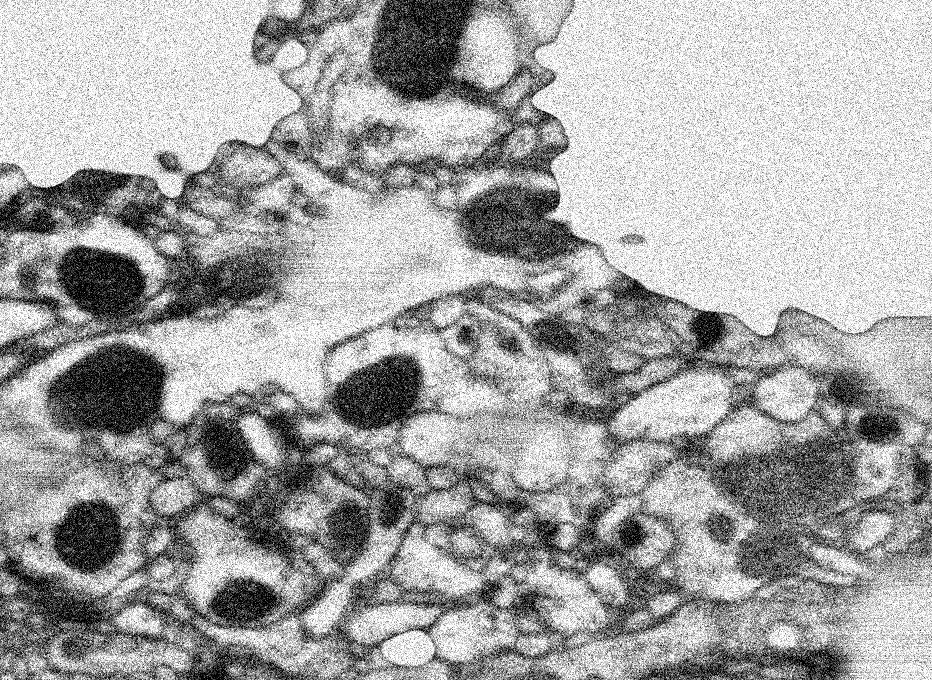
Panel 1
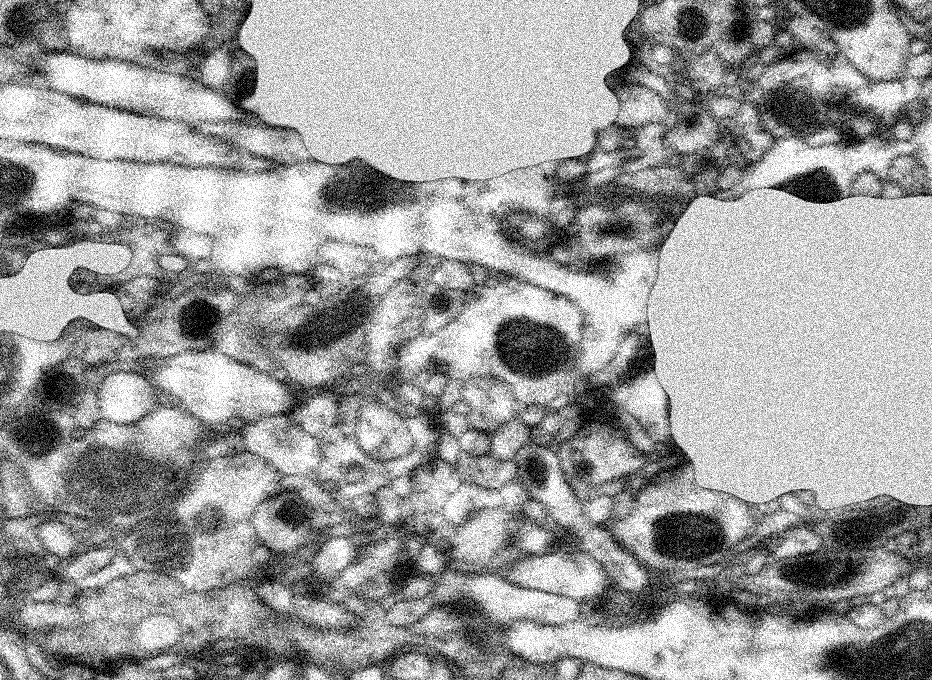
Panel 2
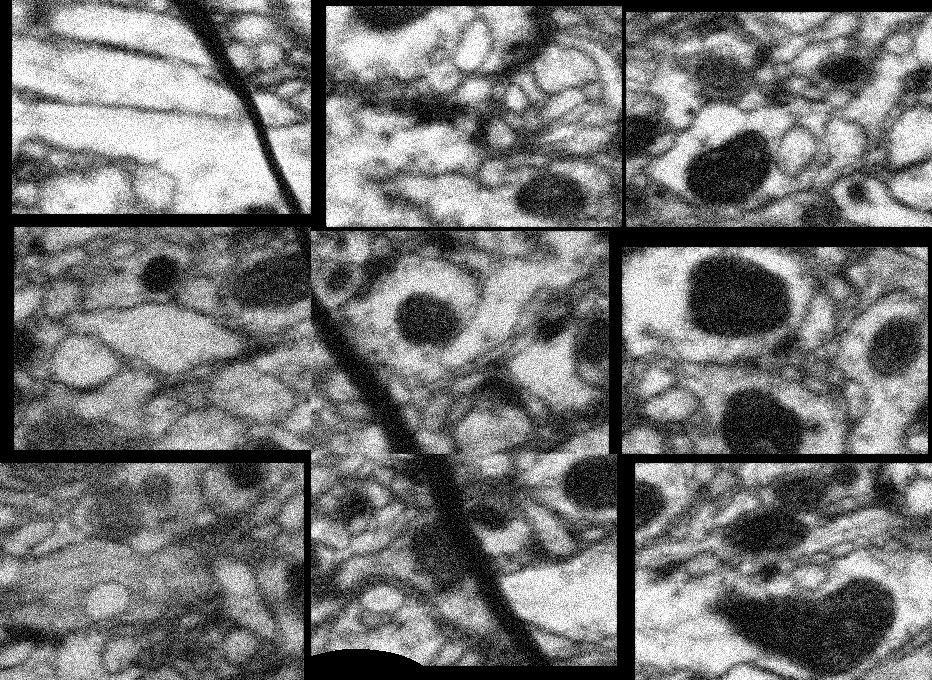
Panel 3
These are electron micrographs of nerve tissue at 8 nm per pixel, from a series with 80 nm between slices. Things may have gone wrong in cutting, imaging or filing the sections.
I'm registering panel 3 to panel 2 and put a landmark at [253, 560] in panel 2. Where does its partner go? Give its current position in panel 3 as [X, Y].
[205, 524]

